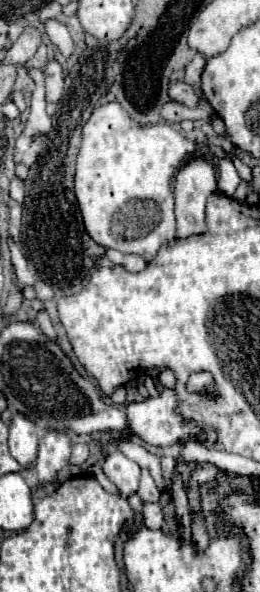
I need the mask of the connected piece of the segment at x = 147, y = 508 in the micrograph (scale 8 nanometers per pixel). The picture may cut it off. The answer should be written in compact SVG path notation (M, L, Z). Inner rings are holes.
M145 503L143 505L143 519L149 529L159 529L163 525L163 511L159 503Z

